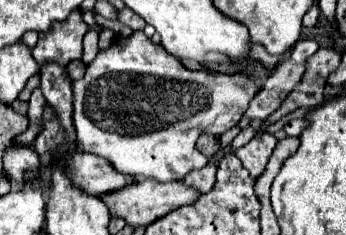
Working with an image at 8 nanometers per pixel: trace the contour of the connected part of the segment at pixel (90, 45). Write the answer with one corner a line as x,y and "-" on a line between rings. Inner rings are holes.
90,30
84,36
84,54
82,54
82,62
90,64
98,54
98,34
94,30

